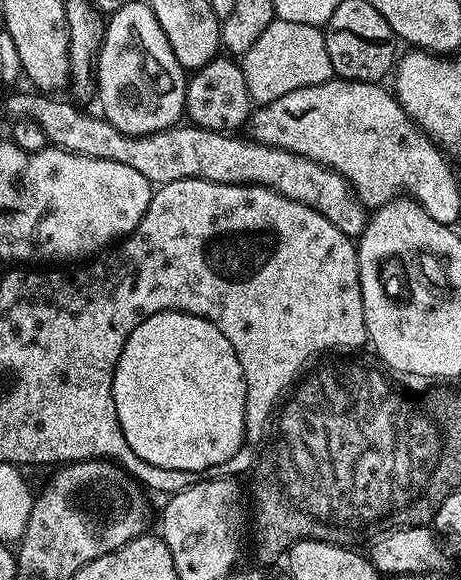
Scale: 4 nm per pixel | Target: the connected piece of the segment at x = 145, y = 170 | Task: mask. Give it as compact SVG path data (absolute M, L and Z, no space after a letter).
M180 123L145 137L128 137L111 125L108 129L42 129L41 133L54 148L80 153L82 157L125 163L125 167L141 171L141 175L145 175L145 179L155 187L196 177L222 185L262 185L287 195L292 192L290 189L299 185L297 199L301 204L316 209L346 237L358 239L363 234L364 210L354 200L347 182L338 172L318 165L308 157L299 157L284 149L272 149L270 145L260 145L253 139L241 141L231 137L235 135L214 129L200 129L198 125L190 123Z

